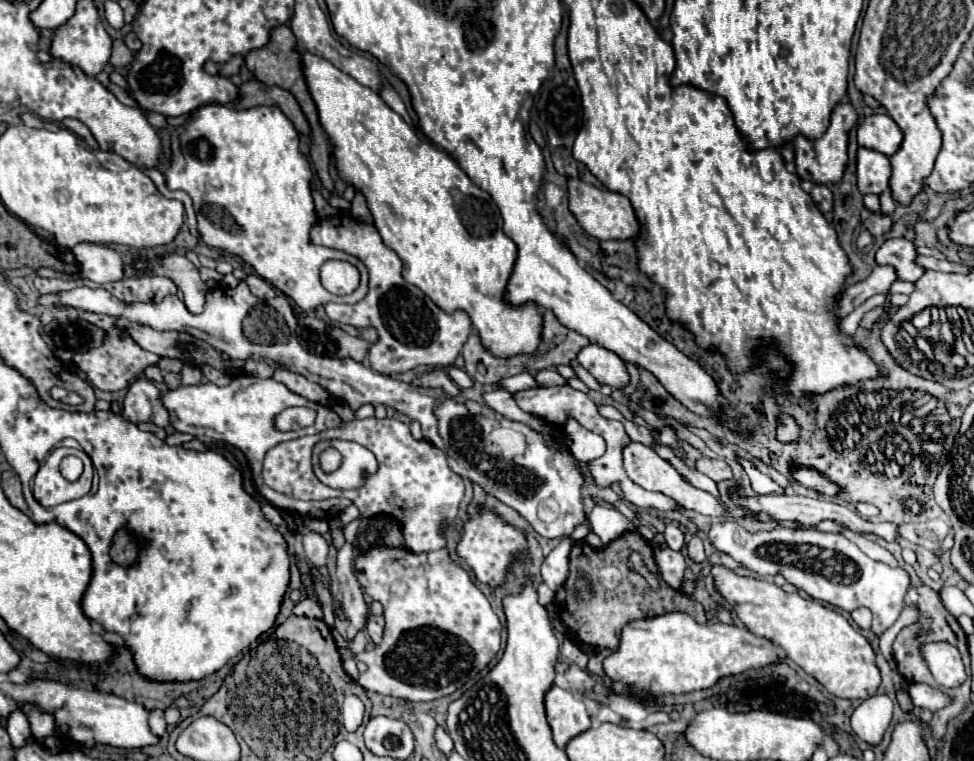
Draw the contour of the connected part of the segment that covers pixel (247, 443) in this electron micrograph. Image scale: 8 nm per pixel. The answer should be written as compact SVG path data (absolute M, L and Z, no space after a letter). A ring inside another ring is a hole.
M237 375L225 387L217 387L213 383L179 385L177 389L167 389L161 395L161 401L169 413L169 423L175 427L175 431L189 433L189 435L197 437L199 441L203 441L205 445L209 445L209 441L211 443L223 441L223 443L229 443L229 445L235 445L237 449L241 449L245 453L249 465L251 465L253 481L255 481L259 495L263 499L267 499L273 507L297 511L301 515L309 515L309 517L317 517L317 519L335 519L335 517L339 517L339 513L345 507L351 505L349 499L325 499L319 503L317 501L299 501L299 499L293 499L293 497L287 497L283 493L273 491L261 479L263 457L273 445L277 445L281 441L295 439L295 437L313 435L313 433L319 433L319 431L329 429L329 427L339 427L341 419L331 409L327 409L319 403L311 403L311 401L299 397L297 393L291 393L283 383L275 383L275 379L259 379L259 377L251 377L251 375ZM291 405L307 405L309 409L315 409L317 411L315 423L311 427L305 427L299 431L289 431L289 433L275 431L271 425L273 417Z

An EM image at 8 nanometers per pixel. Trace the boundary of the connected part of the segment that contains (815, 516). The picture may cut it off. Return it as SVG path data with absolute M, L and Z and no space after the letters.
M735 483L733 487L729 487L729 499L735 503L735 505L741 505L741 507L747 507L751 511L763 511L775 519L793 519L793 521L801 521L805 525L815 525L823 519L833 519L833 521L841 521L845 523L849 529L857 531L857 533L865 533L865 535L879 535L887 541L895 541L897 539L897 525L893 523L871 523L867 519L861 519L857 513L853 513L847 505L839 505L831 499L825 499L825 497L789 497L789 495L745 495L741 485Z

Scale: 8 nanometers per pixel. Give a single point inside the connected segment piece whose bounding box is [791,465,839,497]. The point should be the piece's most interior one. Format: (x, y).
(807, 477)

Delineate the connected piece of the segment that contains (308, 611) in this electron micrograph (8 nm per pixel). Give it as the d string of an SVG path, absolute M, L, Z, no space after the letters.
M309 597L303 599L303 601L299 601L299 603L295 605L293 613L295 613L295 615L305 615L305 617L323 619L323 611L321 611L321 607L317 605L317 601L313 601L313 599L309 599Z

